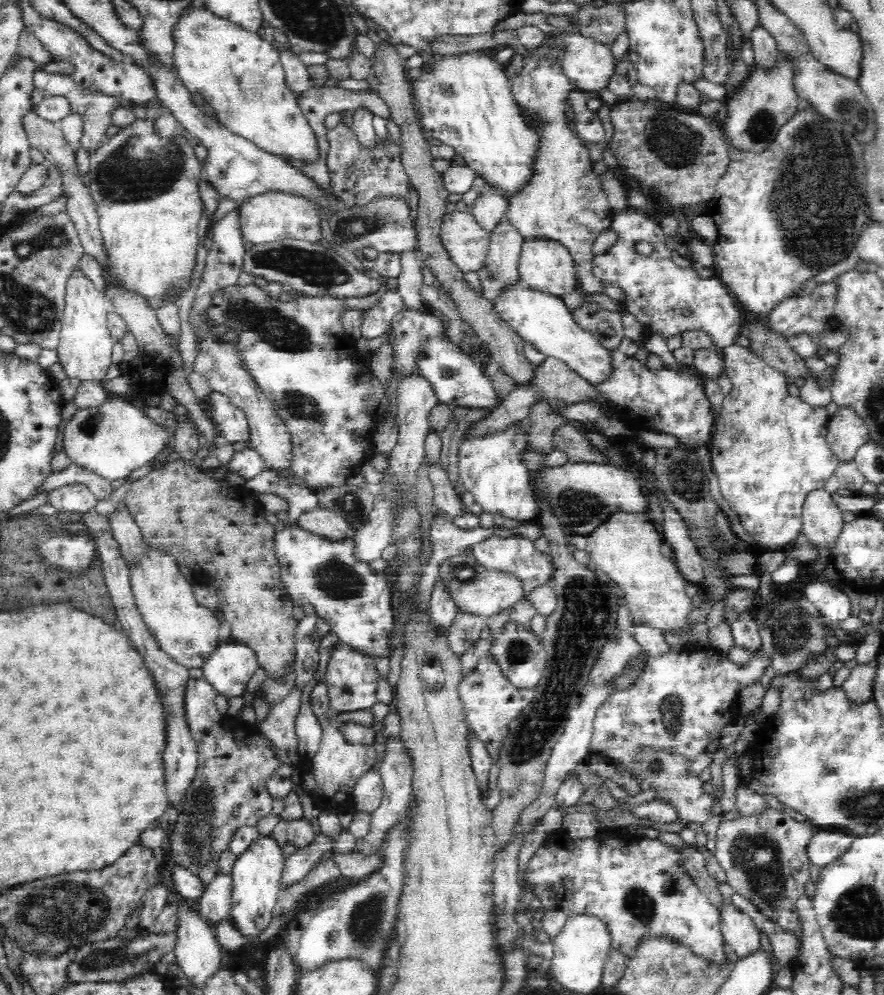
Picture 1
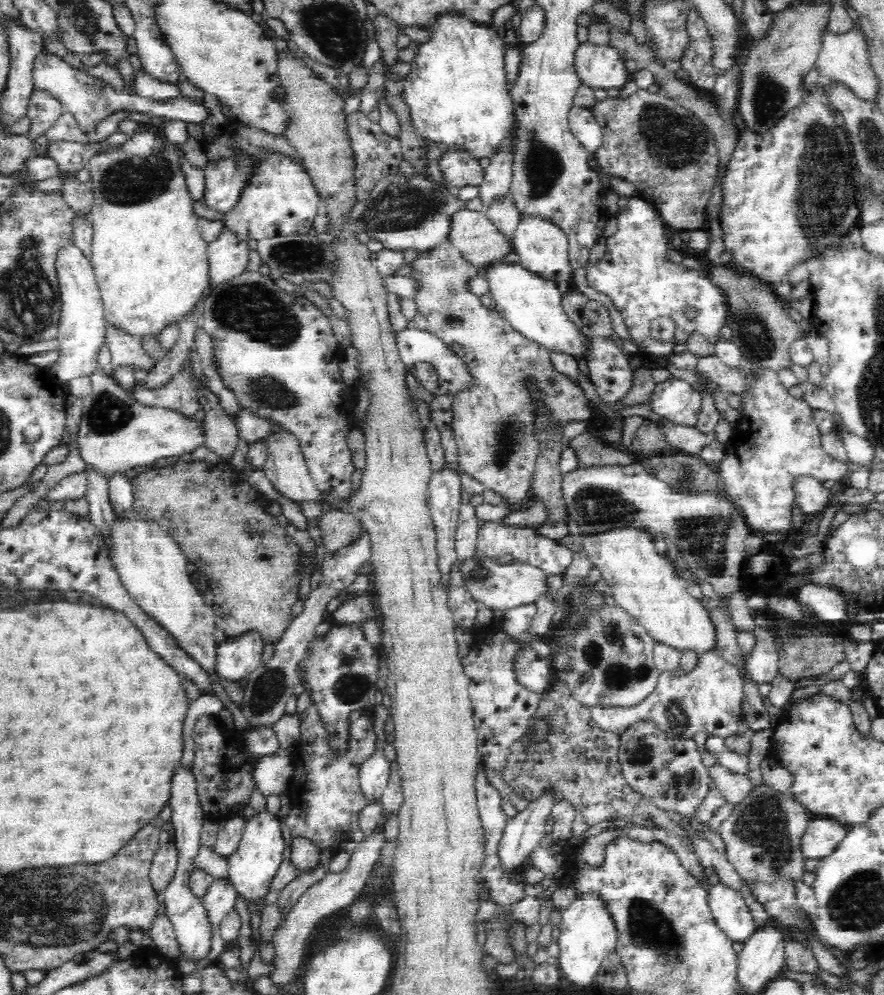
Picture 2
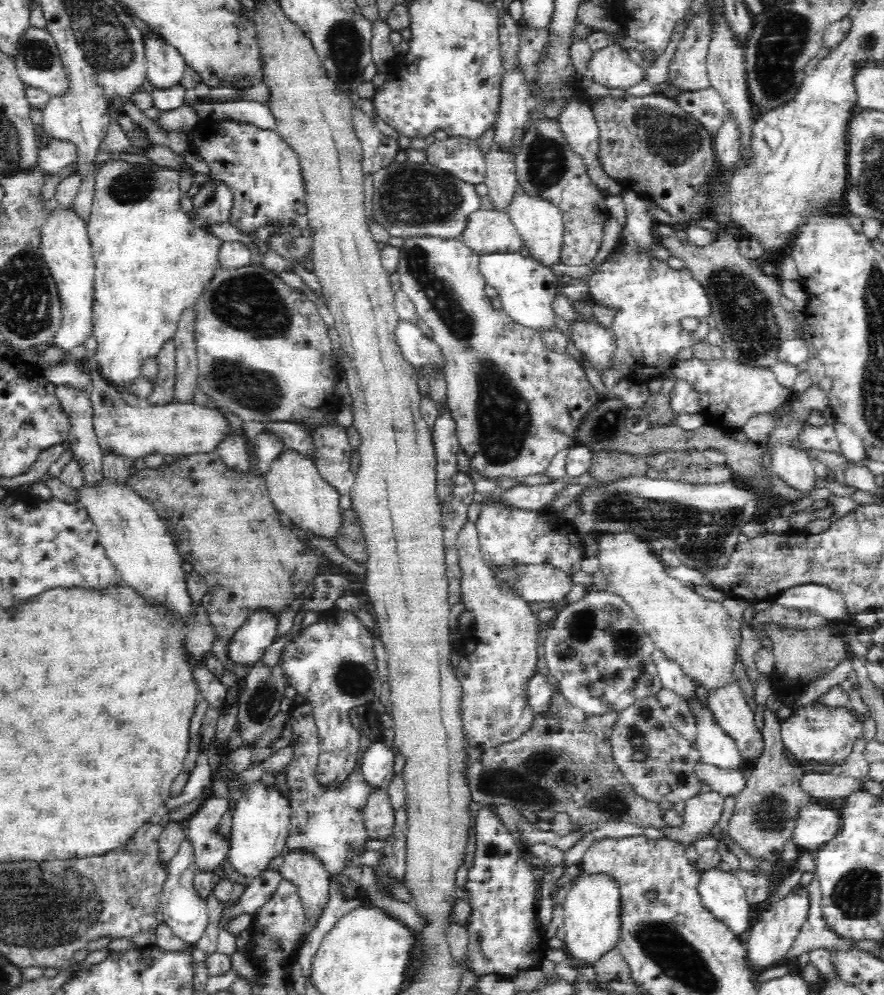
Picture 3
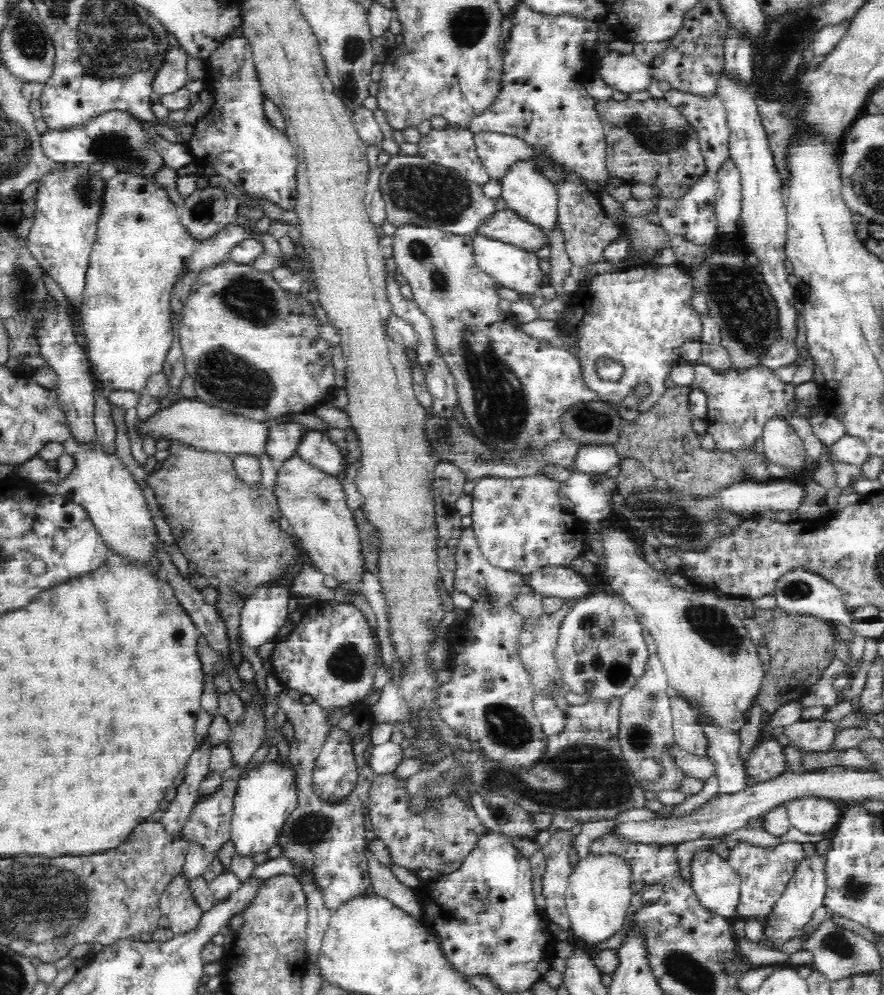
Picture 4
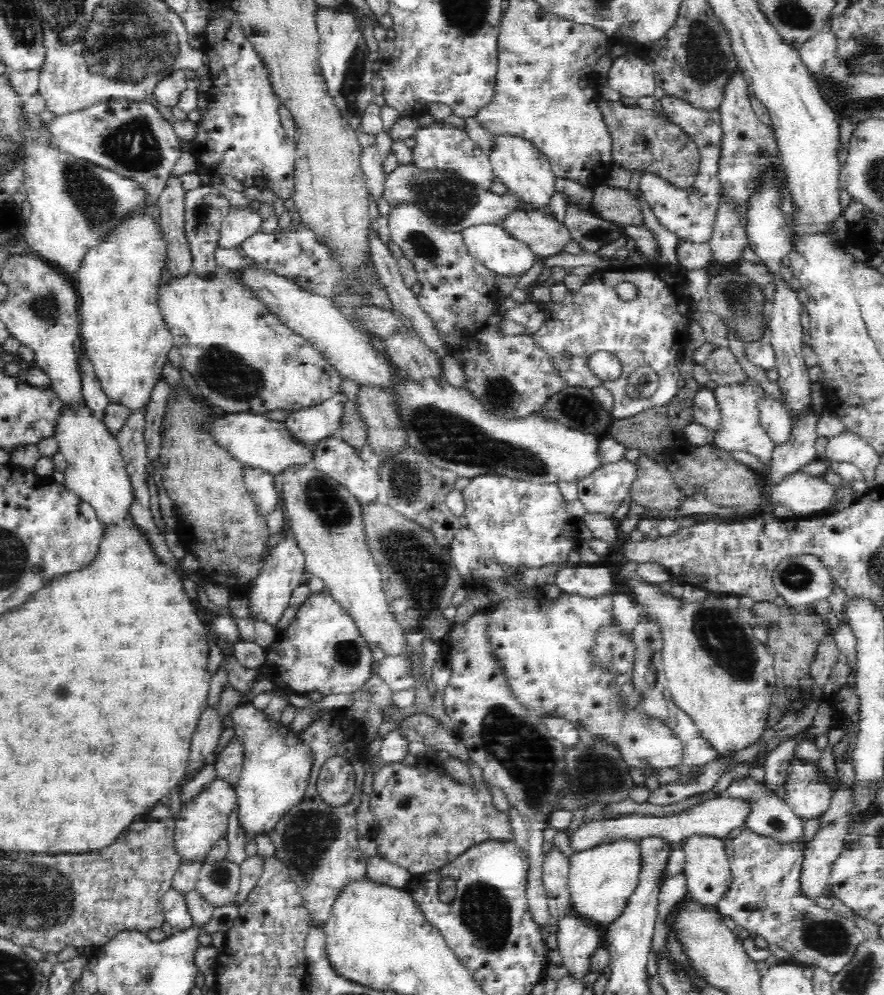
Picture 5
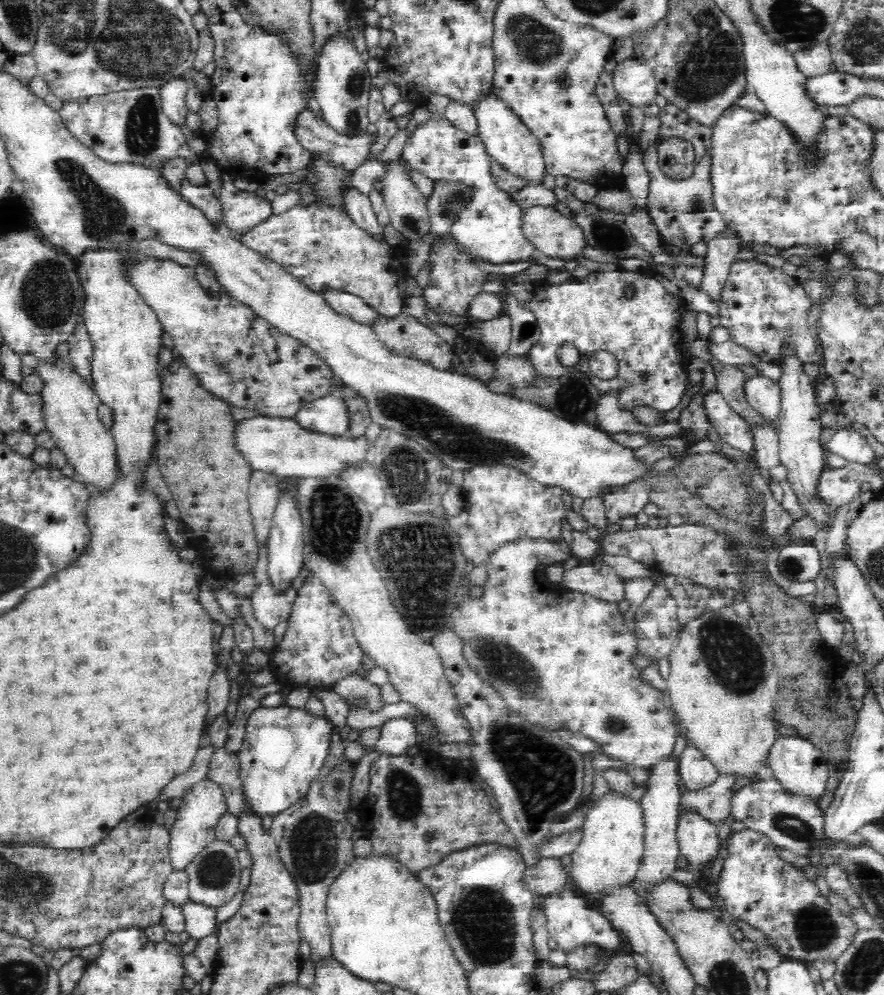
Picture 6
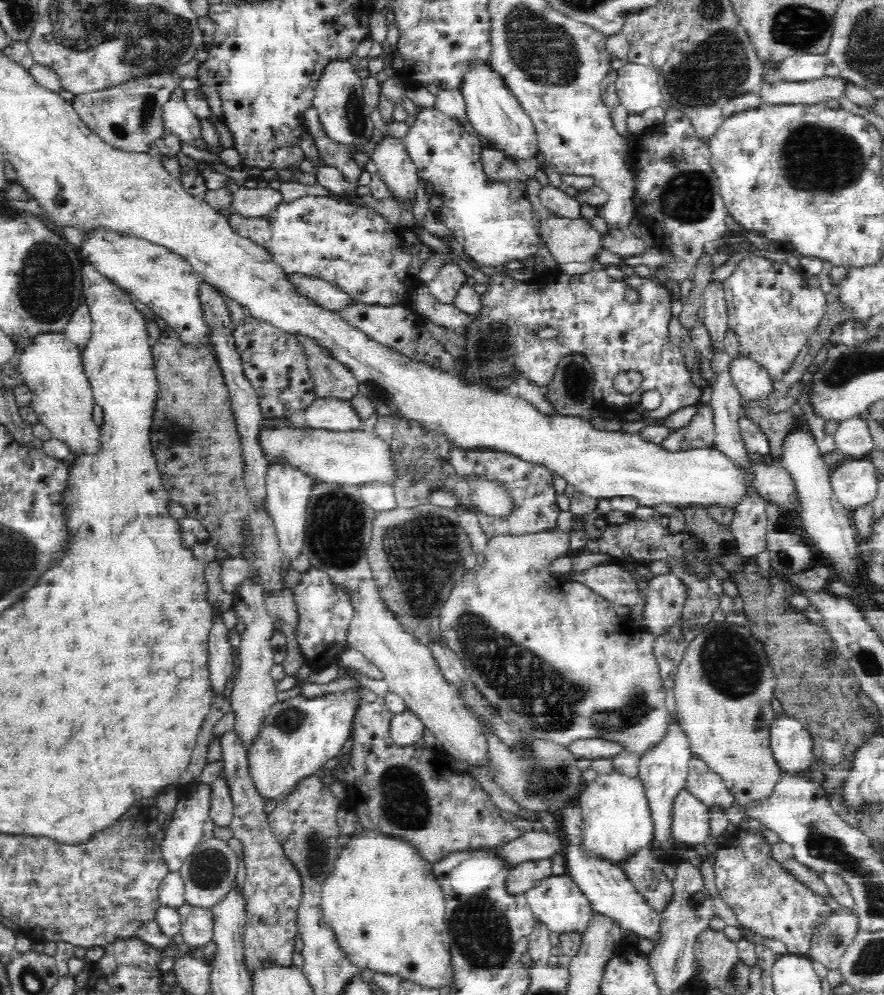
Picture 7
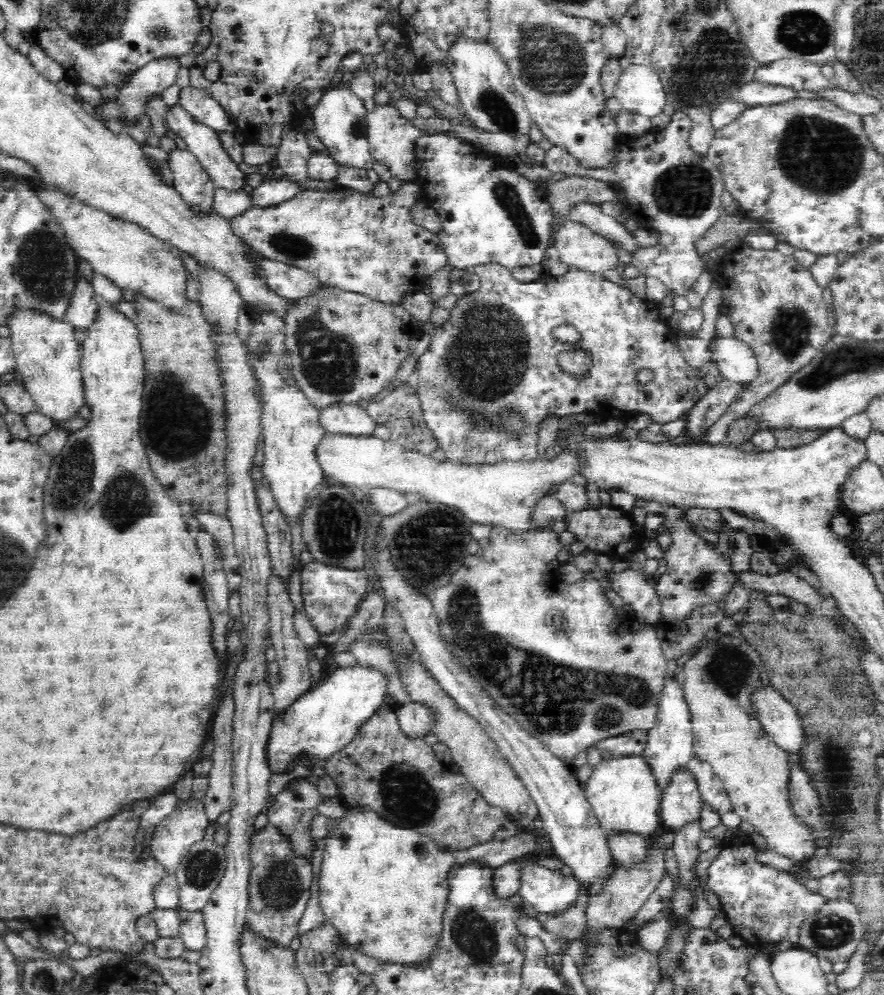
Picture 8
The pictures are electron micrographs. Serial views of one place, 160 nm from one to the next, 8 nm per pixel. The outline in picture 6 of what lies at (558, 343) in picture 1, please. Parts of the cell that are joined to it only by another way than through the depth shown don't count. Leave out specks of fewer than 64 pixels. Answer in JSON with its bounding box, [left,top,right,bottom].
[400,115,535,264]

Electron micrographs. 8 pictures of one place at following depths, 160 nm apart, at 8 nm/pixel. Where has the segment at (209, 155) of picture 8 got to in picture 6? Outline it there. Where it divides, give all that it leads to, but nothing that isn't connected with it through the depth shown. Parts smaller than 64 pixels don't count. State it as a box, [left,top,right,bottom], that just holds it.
[160,78,189,127]

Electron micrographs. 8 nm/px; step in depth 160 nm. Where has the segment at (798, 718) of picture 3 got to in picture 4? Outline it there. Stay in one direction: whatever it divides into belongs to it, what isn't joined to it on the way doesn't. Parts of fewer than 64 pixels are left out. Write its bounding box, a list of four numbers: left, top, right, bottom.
[780,718,839,752]

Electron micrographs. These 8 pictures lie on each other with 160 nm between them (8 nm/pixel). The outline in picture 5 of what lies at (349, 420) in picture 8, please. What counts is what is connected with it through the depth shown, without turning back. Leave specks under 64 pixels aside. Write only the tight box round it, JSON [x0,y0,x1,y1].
[285,393,347,445]

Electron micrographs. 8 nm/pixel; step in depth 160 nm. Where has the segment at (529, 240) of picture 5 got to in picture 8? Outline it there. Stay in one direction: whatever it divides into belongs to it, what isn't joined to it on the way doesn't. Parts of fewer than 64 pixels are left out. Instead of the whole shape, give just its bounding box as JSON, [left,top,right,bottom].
[553,222,619,274]

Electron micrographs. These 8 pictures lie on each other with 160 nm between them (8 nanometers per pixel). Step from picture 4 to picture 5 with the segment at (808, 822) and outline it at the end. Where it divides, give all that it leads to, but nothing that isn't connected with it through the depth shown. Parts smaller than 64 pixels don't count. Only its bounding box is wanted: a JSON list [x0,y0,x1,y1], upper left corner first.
[783,753,834,820]

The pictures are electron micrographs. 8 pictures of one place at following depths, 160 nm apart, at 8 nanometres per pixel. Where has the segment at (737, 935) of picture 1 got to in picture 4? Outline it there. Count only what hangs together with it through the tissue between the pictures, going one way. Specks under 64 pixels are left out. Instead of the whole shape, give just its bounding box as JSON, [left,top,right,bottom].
[689,847,740,922]

